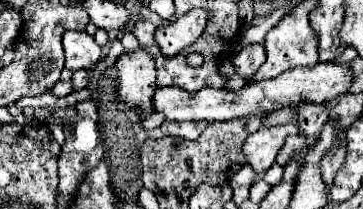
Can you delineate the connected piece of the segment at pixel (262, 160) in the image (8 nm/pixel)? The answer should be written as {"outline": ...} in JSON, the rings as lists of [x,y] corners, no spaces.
{"outline":[[[286,124],[278,128],[260,128],[258,132],[250,134],[242,146],[246,164],[250,164],[256,174],[264,174],[274,164],[276,154],[284,144],[284,138],[290,134],[298,134],[296,124]]]}

